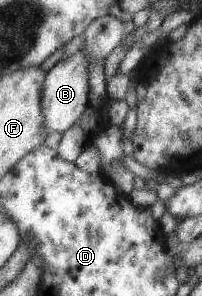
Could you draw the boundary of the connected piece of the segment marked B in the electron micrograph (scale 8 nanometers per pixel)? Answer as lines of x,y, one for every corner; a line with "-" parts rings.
80,50
74,56
65,57
63,61
55,64
49,71
47,81
44,83
43,90
43,112
44,112
44,126
48,128
48,134
52,132
66,132
68,128
72,128
74,124
78,123
82,112
86,111
89,102
90,94
90,74
88,74
88,56
84,50

